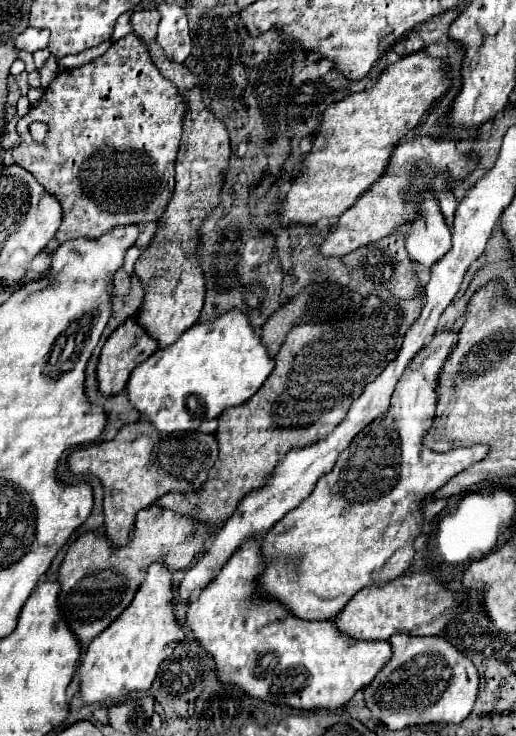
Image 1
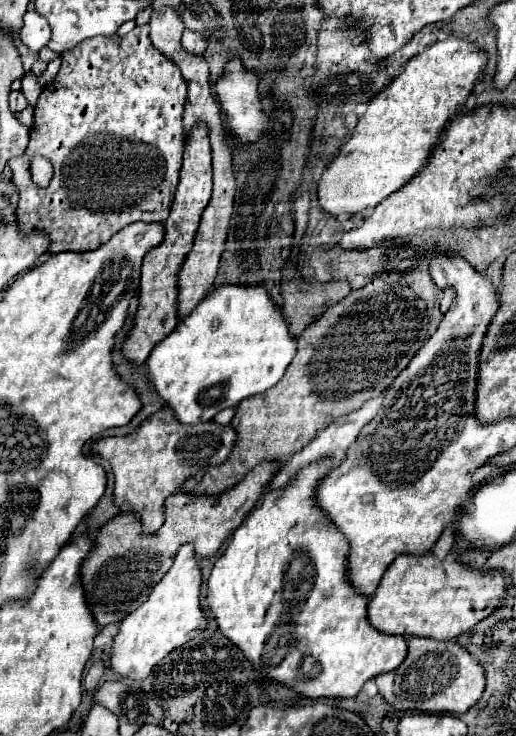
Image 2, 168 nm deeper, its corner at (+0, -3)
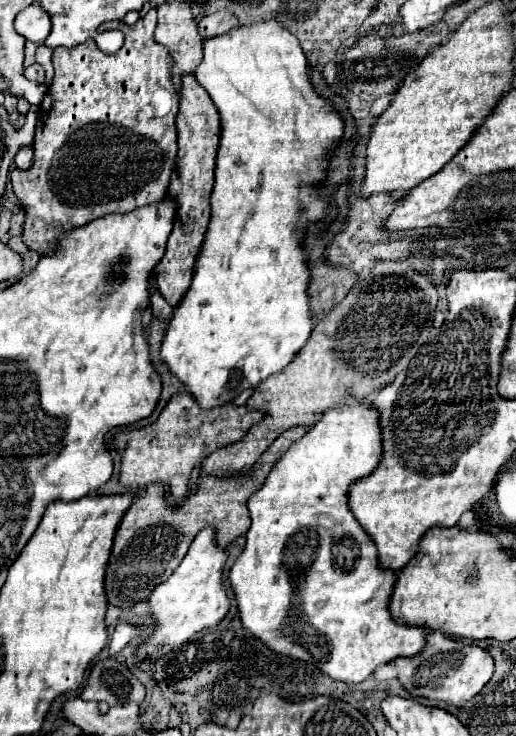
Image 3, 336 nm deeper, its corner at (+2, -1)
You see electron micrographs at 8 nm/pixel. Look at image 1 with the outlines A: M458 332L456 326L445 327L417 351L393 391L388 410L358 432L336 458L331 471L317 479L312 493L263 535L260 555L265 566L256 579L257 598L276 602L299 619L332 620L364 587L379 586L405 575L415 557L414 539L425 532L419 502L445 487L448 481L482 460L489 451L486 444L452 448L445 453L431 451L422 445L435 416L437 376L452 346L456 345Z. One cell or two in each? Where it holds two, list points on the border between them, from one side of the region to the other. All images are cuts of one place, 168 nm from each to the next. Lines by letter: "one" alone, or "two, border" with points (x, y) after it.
A: one

